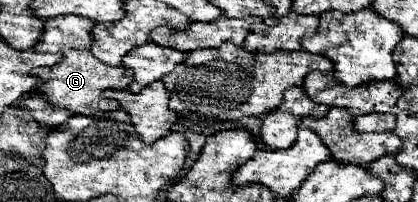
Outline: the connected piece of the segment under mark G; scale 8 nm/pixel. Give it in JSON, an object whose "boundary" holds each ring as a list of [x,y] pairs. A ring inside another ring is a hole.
{"boundary":[[[55,16],[53,20],[47,20],[43,26],[43,34],[33,50],[37,52],[61,52],[63,60],[51,68],[37,68],[33,70],[33,76],[41,78],[43,86],[37,86],[35,92],[43,94],[47,102],[55,104],[57,108],[71,110],[71,114],[79,116],[93,116],[95,112],[113,112],[119,108],[115,100],[103,100],[103,90],[125,90],[129,84],[129,72],[121,66],[107,66],[99,60],[95,60],[89,52],[93,38],[91,38],[91,20],[81,20],[77,16]]]}

